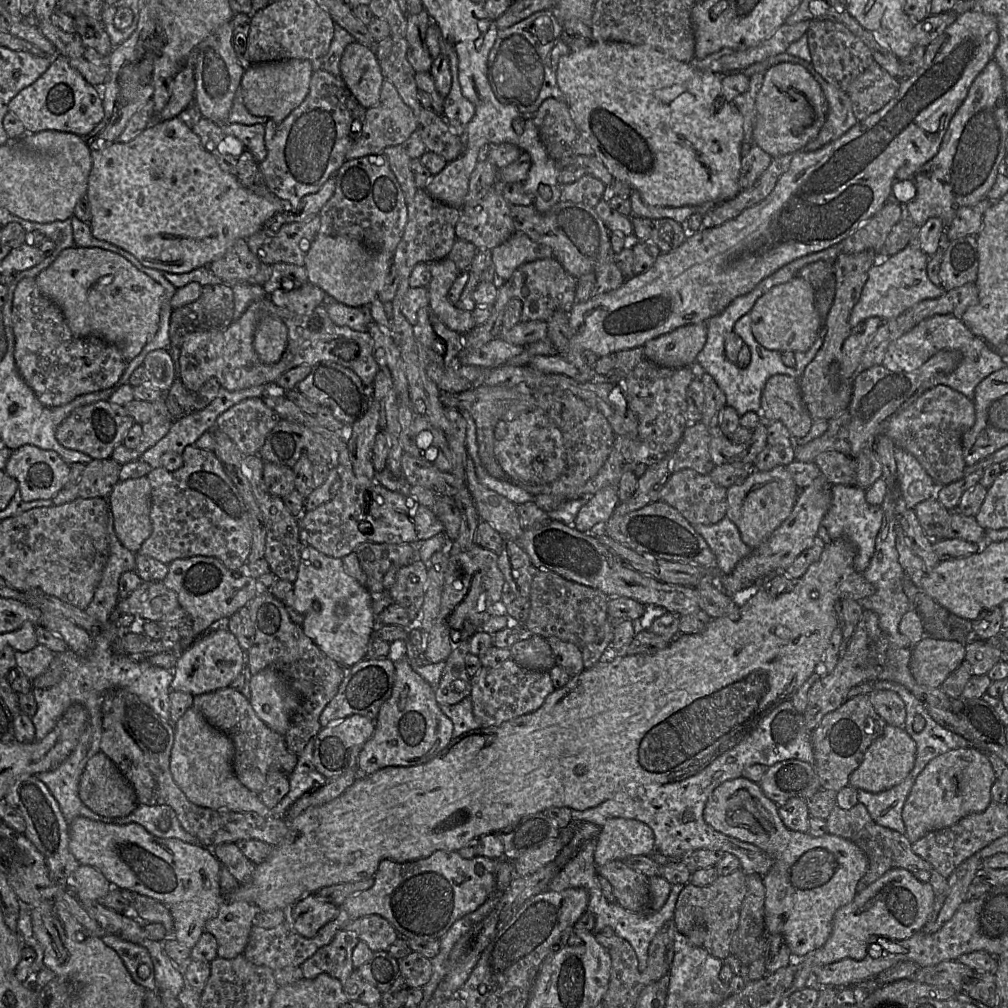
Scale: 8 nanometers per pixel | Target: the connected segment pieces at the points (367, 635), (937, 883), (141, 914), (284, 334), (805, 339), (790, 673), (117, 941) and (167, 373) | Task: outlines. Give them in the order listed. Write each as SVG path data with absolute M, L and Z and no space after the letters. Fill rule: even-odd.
M303 545L297 579L283 604L304 617L301 626L304 633L328 657L344 668L351 668L366 658L376 626L376 616L372 610L374 597L365 586L346 573L342 559Z
M858 802L854 807L848 810L842 809L836 805L830 812L826 822L828 833L852 841L865 853L868 859L868 870L857 884L857 893L865 890L887 871L894 868L906 869L918 880L929 883L932 886L936 897L946 891L948 879L937 872L930 863L913 852L912 844L909 842L906 835L882 827L874 822L864 804Z
M121 890L121 894L128 902L129 911L141 924L143 924L142 922L160 923L165 928L166 936L172 936L173 918L163 904L130 890Z
M267 316L259 323L254 335L254 349L266 364L277 363L288 343L288 328L277 316Z
M796 276L762 295L750 311L752 332L756 340L768 350L807 351L817 339L823 326L814 304L814 294L815 290L811 284Z
M842 538L832 540L825 546L820 559L811 564L805 574L795 581L795 586L791 591L773 596L762 584L747 595L740 597L738 620L732 620L729 617L712 619L703 632L679 634L666 648L654 654L609 654L594 667L571 676L564 687L555 689L548 695L538 710L497 726L477 728L452 739L450 744L435 758L424 764L410 767L389 766L371 775L356 778L354 783L334 800L308 808L294 820L287 822L288 832L285 838L272 848L271 853L262 863L254 867L248 883L239 885L233 893L222 898L217 914L205 923L204 932L212 934L216 939L218 957L235 958L243 953L257 914L290 908L305 896L315 894L326 886L371 878L376 873L379 863L384 859L405 863L427 858L439 850L458 851L474 838L499 833L515 825L523 817L544 813L549 808L568 807L583 811L611 799L628 784L667 784L696 775L715 758L734 747L761 717L782 701L790 699L815 673L816 666L822 661L834 630L839 626L836 603L842 598L852 598L860 602L875 593L875 587L864 578L863 574L855 570L854 557L855 548L849 541Z
M105 934L101 937L102 942L112 948L122 960L128 970L132 980L147 990L155 990L155 981L153 972L153 962L149 951L138 944L123 940L120 937ZM141 964L148 966L150 975L148 978L142 979L137 971Z
M166 350L150 352L142 365L149 374L149 385L163 393L168 392L175 380L174 362Z

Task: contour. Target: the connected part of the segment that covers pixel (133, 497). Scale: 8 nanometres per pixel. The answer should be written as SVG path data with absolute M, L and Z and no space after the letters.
M147 476L119 481L107 500L119 541L129 551L138 553L152 533L151 486Z

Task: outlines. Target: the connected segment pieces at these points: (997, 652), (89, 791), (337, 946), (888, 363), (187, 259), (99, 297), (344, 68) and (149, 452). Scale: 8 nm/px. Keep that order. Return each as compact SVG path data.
M972 639L965 644L965 660L972 669L972 675L987 675L989 670L1005 658L1002 648L993 641Z
M102 752L95 754L88 760L80 778L78 794L83 804L91 811L109 818L127 816L138 805L132 786L115 764Z
M338 931L329 944L319 948L300 965L303 978L312 979L326 973L343 985L354 971L352 952L359 941L354 932Z
M937 314L922 320L888 346L881 365L891 371L913 372L941 350L958 350L963 357L953 372L939 374L932 379L932 387L946 385L971 400L974 398L975 388L981 381L1005 367L1002 356L983 339L975 336L961 319L952 314Z
M178 116L169 120L156 120L142 133L127 143L115 141L110 144L100 145L91 150L92 168L88 177L86 198L90 204L91 220L89 222L91 233L94 238L108 242L133 255L142 265L147 268L182 274L191 272L197 268L209 266L213 261L222 257L227 248L237 239L247 239L251 235L263 229L264 223L275 214L285 211L289 202L278 197L266 199L247 189L238 179L223 171L217 159L207 152L201 145L199 137L192 131L188 118Z
M93 247L65 249L49 267L38 274L36 283L42 295L60 308L75 336L96 337L114 345L127 361L136 358L159 329L164 288L114 252Z
M357 41L347 45L340 60L340 71L346 86L365 109L378 103L385 79L374 48Z
M253 386L247 389L238 391L228 391L221 387L217 397L204 409L188 415L182 419L174 421L169 432L160 439L154 446L147 449L140 457L142 461L149 464L152 469L161 467L161 457L166 452L174 452L182 454L187 446L194 445L197 439L201 437L205 432L211 431L216 427L216 420L226 410L232 406L249 399L251 397L263 397L267 391L274 390L273 387L268 386Z

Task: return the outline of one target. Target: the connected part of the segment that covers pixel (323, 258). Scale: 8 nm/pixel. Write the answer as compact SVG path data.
M317 233L305 256L308 282L321 288L326 295L335 301L350 307L369 305L378 297L392 264L393 253L371 251L358 240L344 236L329 236Z

